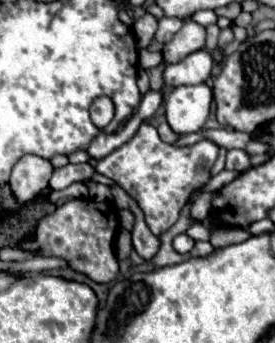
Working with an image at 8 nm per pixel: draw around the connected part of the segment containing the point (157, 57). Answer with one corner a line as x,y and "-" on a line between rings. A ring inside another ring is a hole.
147,48
139,50
138,65
139,68
149,69
161,64
161,52
152,53

